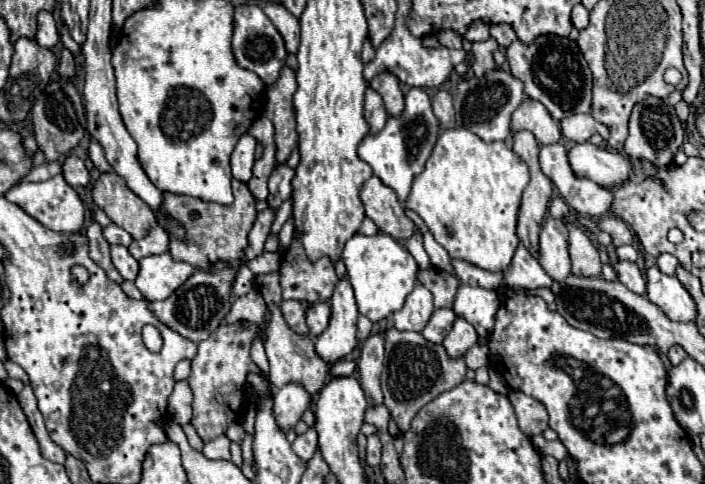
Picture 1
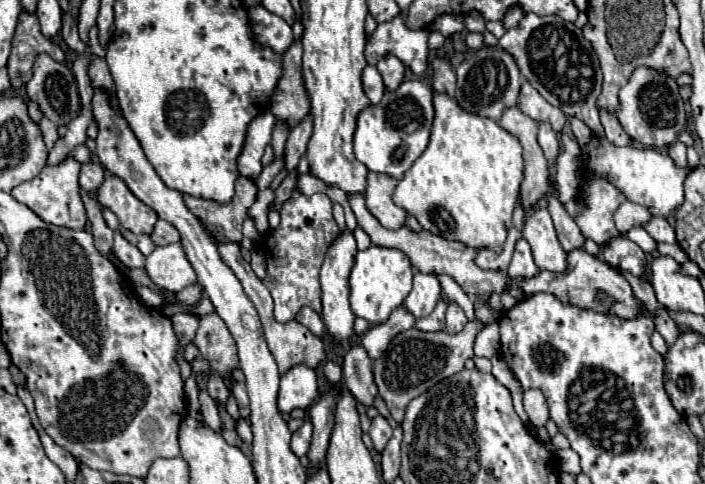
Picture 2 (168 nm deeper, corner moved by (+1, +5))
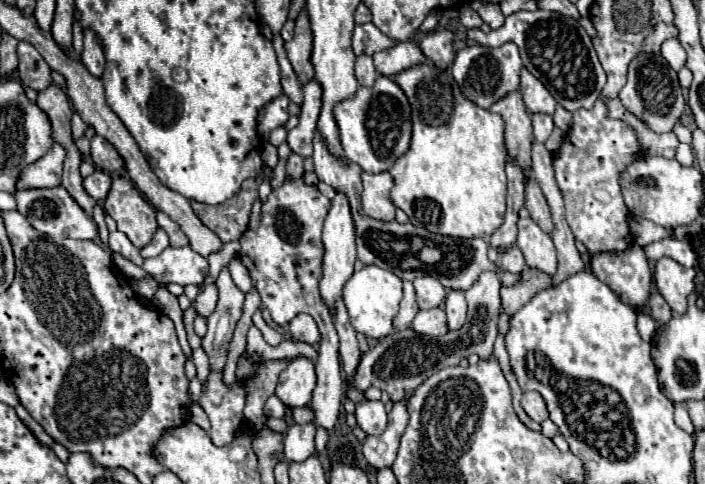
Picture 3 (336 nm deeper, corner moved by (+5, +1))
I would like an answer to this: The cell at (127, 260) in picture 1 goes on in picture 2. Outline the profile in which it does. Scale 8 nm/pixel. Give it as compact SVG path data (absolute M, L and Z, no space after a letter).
M120 230L114 232L112 252L114 252L116 258L118 258L120 262L124 262L126 266L130 266L130 268L144 268L144 260L146 260L144 254L142 254L134 244L130 244L130 242L120 234Z

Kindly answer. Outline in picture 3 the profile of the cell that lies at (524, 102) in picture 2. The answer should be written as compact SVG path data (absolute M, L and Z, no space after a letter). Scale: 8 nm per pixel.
M522 68L522 74L520 74L520 94L530 114L538 114L538 112L550 114L550 116L554 114L556 100L552 100L550 92L526 68Z

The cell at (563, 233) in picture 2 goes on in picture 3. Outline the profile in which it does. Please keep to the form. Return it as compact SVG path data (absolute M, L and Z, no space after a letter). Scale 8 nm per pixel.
M528 180L526 184L526 208L530 210L532 220L544 230L544 232L552 232L554 230L554 222L552 222L552 214L548 208L548 202L540 190L540 186L534 180Z

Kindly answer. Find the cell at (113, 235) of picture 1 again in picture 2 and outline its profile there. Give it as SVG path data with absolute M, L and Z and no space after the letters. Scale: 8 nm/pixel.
M122 228L120 232L126 236L126 240L128 240L128 242L136 244L136 246L138 246L138 250L140 250L142 254L146 254L146 256L156 248L156 244L152 244L152 238L150 238L150 236L134 236L132 232L128 232L128 230L124 230L124 228Z

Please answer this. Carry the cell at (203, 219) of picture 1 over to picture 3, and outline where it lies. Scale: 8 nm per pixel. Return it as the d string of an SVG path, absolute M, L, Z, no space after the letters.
M248 178L244 180L236 198L226 200L220 206L210 206L194 200L190 204L196 216L202 220L202 224L208 226L212 232L216 232L218 238L226 244L230 240L240 238L240 234L246 230L250 208L256 198L258 198L258 184L254 178Z

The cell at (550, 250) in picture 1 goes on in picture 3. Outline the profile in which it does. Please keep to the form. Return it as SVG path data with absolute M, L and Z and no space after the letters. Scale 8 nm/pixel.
M532 218L518 220L518 240L516 246L522 250L526 264L548 276L556 272L556 248L552 238L540 230Z

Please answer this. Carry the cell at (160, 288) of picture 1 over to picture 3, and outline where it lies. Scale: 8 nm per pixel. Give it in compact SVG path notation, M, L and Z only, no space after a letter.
M168 246L160 256L144 260L142 268L160 284L176 282L180 286L200 284L208 272L208 260L190 246L172 248Z

